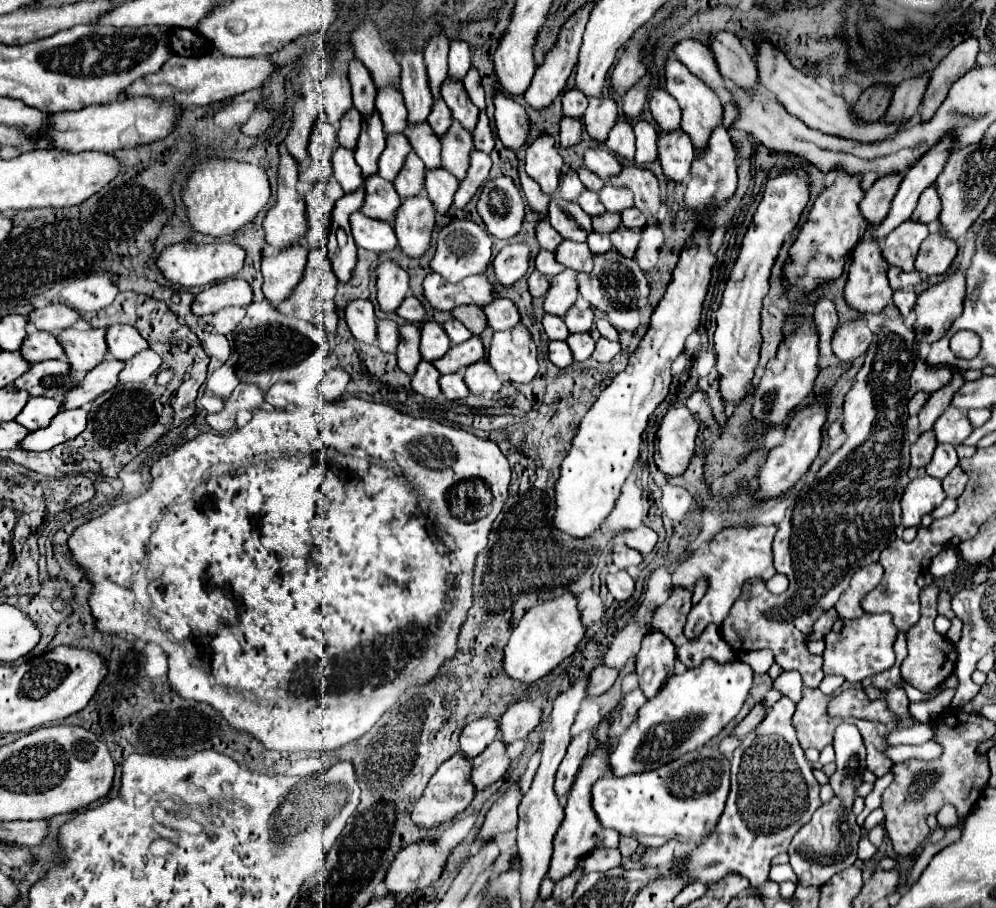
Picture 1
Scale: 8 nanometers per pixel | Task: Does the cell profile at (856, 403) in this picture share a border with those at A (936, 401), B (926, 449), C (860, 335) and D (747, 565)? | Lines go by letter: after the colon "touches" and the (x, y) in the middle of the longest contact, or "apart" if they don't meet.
A: touches (944, 386)
B: touches (909, 455)
C: touches (869, 345)
D: touches (740, 594)

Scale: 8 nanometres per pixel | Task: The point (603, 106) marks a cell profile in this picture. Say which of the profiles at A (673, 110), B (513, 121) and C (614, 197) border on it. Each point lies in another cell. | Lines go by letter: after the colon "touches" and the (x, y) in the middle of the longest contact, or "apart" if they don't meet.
A: apart
B: apart
C: apart

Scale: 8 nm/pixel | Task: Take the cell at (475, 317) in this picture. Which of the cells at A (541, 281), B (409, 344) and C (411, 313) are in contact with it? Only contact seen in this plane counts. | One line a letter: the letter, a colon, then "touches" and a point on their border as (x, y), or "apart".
A: apart
B: apart
C: apart

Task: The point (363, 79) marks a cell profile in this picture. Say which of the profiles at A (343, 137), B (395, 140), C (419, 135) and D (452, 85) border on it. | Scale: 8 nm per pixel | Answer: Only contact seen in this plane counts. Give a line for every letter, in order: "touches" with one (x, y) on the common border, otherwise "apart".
A: touches (359, 111)
B: apart
C: apart
D: apart

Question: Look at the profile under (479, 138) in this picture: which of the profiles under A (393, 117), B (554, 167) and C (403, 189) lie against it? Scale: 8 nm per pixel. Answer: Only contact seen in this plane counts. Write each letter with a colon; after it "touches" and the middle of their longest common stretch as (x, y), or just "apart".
A: apart
B: apart
C: apart

